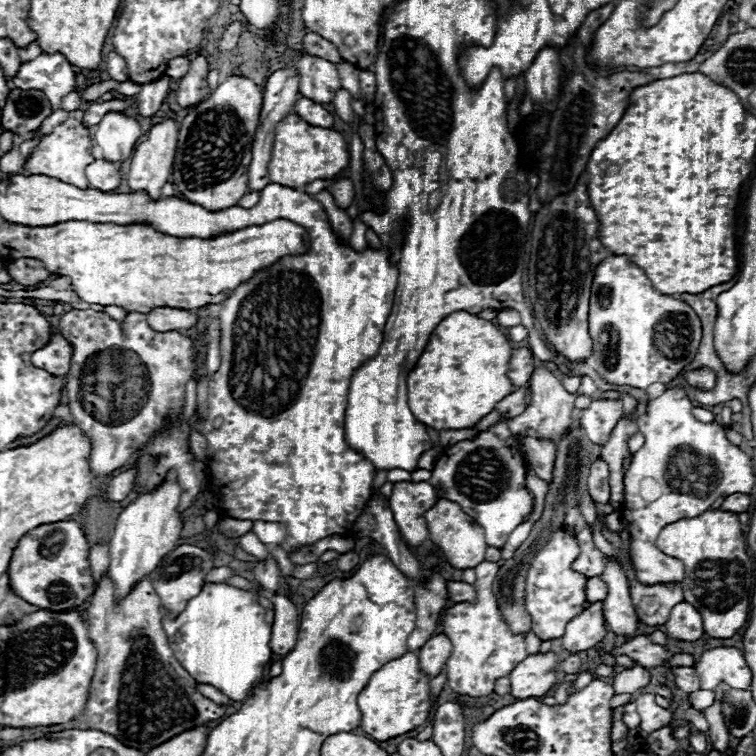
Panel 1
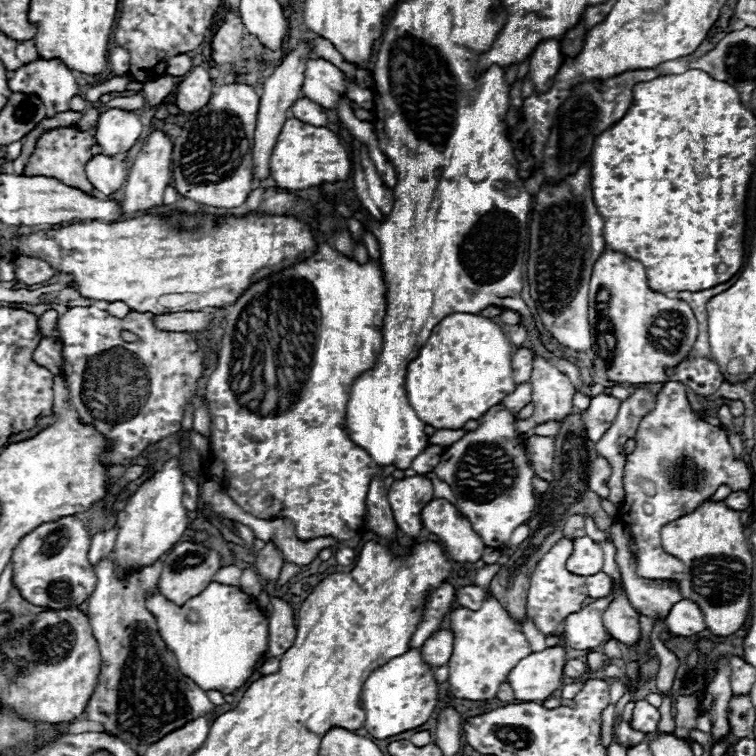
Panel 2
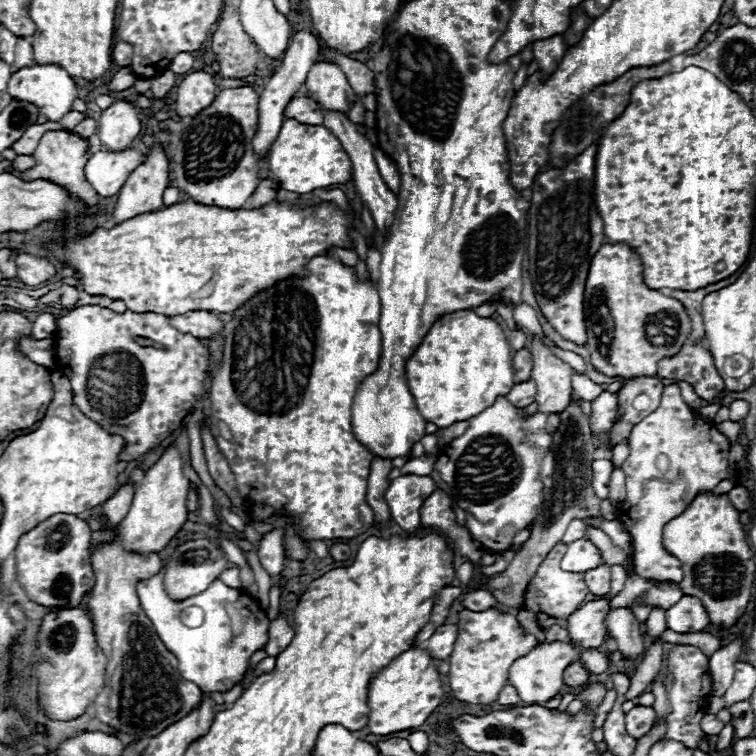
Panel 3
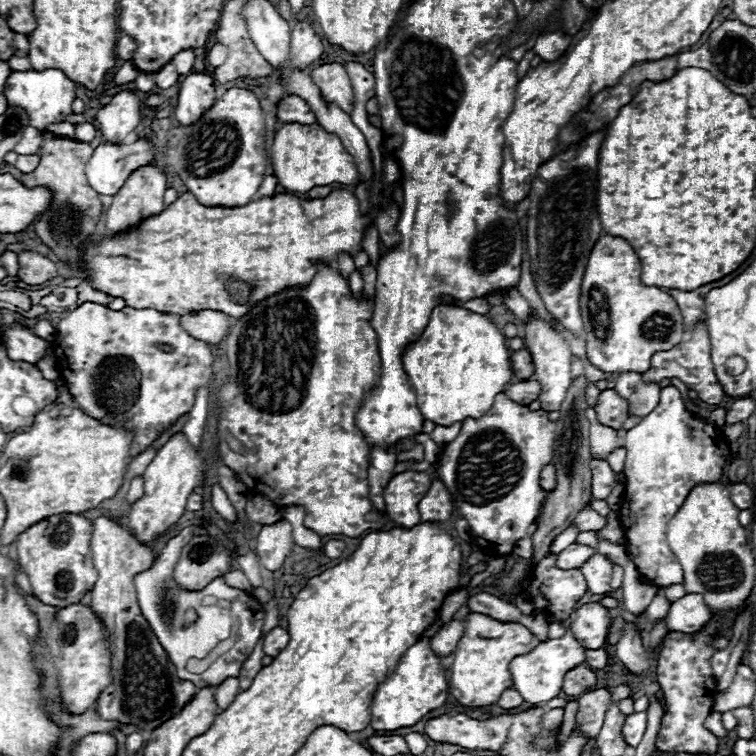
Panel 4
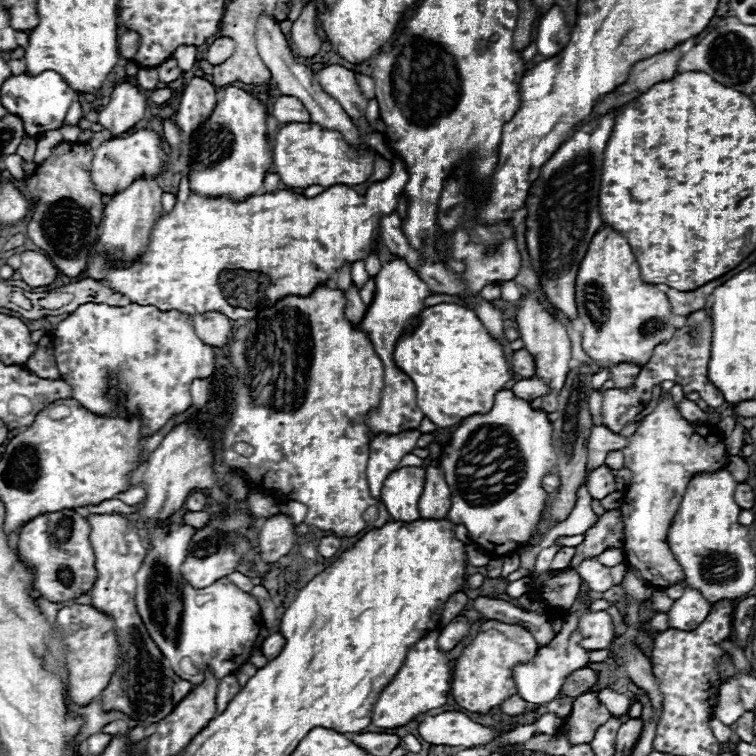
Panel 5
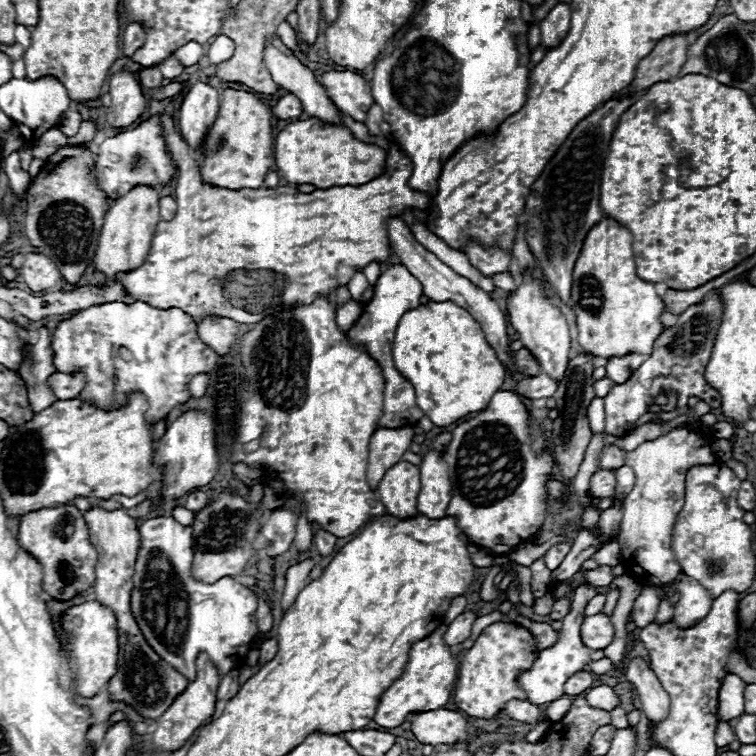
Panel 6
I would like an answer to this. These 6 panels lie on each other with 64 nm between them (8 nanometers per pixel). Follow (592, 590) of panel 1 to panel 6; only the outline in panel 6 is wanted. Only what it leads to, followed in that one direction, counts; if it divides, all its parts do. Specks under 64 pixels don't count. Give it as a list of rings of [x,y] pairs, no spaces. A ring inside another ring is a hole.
[[[598,566],[594,570],[580,570],[580,574],[584,576],[584,580],[588,580],[590,584],[594,584],[596,588],[600,586],[610,586],[612,584],[612,568],[610,566]]]

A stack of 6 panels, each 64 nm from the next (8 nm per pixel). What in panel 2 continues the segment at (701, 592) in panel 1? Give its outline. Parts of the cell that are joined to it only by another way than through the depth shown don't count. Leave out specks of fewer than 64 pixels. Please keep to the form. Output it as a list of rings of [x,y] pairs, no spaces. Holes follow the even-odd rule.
[[[704,502],[696,512],[686,514],[670,524],[666,524],[660,532],[660,544],[666,554],[672,554],[682,560],[684,576],[678,582],[682,588],[682,596],[694,600],[698,608],[702,608],[706,628],[714,636],[730,636],[744,624],[750,610],[750,592],[752,592],[752,576],[754,576],[754,556],[748,548],[748,540],[744,536],[744,528],[740,522],[740,512],[730,510],[724,502]]]

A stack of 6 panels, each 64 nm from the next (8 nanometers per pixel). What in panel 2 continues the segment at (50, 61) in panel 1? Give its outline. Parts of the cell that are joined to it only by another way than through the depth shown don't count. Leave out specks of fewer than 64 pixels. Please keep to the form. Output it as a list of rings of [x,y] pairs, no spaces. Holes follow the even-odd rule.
[[[38,58],[30,64],[24,64],[10,76],[8,86],[12,92],[40,96],[46,106],[48,118],[66,112],[68,100],[78,94],[74,72],[58,58]]]

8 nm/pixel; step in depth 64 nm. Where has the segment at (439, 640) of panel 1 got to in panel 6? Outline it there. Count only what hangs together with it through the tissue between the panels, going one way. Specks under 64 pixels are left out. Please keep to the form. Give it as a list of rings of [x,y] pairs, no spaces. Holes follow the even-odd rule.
[[[462,612],[454,622],[448,624],[446,632],[444,632],[444,642],[448,646],[454,646],[454,644],[460,644],[464,642],[468,636],[470,636],[470,628],[472,628],[472,622],[476,620],[476,614],[474,612]]]

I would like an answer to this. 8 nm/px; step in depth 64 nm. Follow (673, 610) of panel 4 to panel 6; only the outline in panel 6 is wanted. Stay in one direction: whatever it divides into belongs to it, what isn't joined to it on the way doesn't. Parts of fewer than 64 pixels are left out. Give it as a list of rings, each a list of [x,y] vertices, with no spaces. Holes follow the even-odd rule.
[[[680,573],[675,582],[678,584],[680,598],[674,604],[672,622],[676,622],[676,626],[680,628],[692,628],[710,612],[714,600],[706,592],[706,588],[692,582],[684,573]]]

